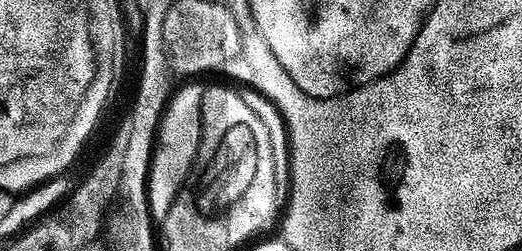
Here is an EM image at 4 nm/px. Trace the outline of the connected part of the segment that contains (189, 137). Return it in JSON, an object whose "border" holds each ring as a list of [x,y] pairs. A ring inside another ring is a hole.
{"border":[[[188,82],[173,91],[166,111],[162,114],[162,122],[158,125],[158,134],[154,146],[154,154],[150,161],[150,174],[145,184],[145,201],[150,215],[155,221],[166,219],[172,202],[184,185],[186,176],[194,163],[195,152],[199,146],[202,133],[200,118],[200,102],[203,100],[203,83]]]}

